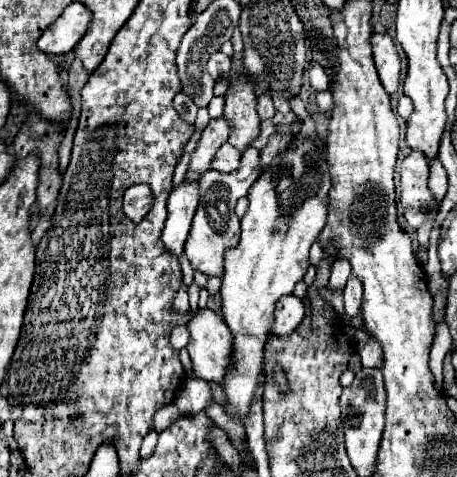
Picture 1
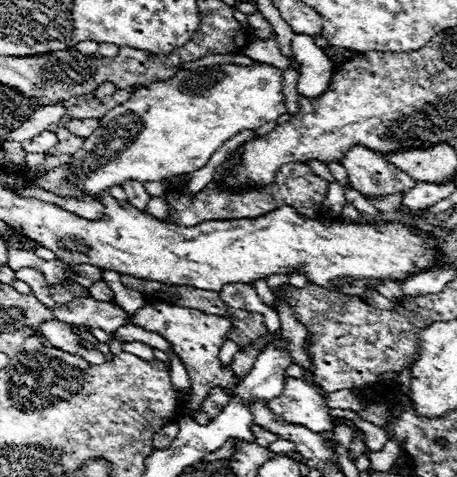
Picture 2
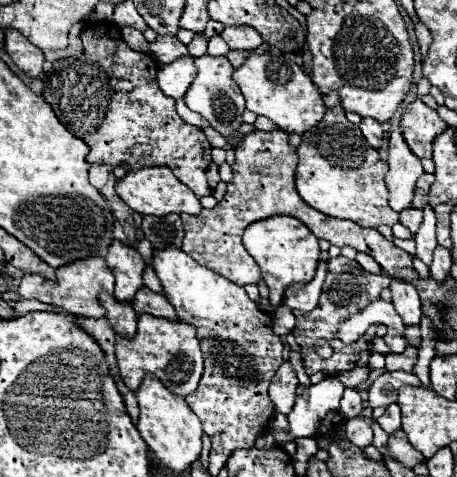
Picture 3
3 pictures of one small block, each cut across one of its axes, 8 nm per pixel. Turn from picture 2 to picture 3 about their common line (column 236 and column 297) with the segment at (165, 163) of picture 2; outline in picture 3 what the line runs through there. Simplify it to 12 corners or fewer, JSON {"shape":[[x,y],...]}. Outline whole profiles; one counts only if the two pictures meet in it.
{"shape":[[250,56],[232,80],[246,110],[304,134],[326,114],[284,56]]}

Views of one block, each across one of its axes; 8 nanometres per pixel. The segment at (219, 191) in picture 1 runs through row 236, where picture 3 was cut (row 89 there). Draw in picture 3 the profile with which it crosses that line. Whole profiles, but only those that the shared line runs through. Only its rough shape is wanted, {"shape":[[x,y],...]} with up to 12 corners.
{"shape":[[226,56],[194,60],[184,102],[230,144],[244,114]]}

